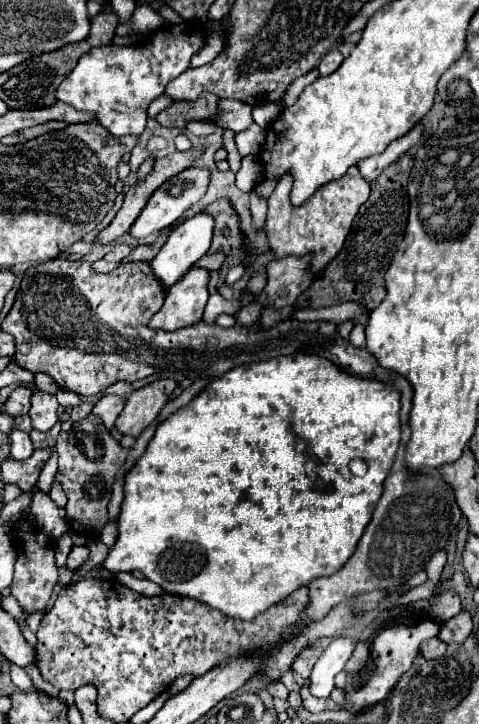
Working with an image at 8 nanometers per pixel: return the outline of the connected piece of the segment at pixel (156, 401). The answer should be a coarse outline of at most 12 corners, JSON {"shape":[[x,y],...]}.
{"shape":[[158,379],[126,397],[116,429],[138,437],[158,417],[174,379]]}

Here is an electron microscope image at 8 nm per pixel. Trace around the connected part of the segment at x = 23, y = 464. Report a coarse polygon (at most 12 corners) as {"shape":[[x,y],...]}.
{"shape":[[50,449],[34,451],[26,461],[6,459],[4,485],[30,493],[38,481]]}

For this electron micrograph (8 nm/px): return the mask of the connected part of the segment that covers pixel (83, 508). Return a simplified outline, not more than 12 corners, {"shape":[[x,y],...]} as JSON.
{"shape":[[94,413],[56,441],[72,531],[98,539],[130,455]]}

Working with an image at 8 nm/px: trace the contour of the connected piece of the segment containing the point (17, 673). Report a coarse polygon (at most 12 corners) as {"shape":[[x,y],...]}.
{"shape":[[15,664],[10,667],[13,684],[30,691],[33,683],[26,670]]}

